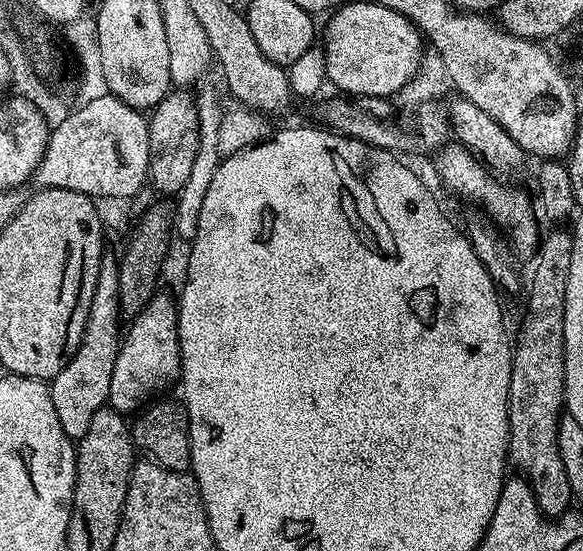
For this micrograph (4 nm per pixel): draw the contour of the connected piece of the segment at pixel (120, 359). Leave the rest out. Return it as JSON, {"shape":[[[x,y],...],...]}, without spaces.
{"shape":[[[155,293],[154,298],[132,319],[129,323],[130,331],[127,334],[125,331],[118,348],[116,368],[112,368],[108,405],[111,410],[117,410],[123,416],[130,416],[133,410],[133,414],[141,411],[154,398],[153,394],[158,394],[161,390],[168,389],[169,386],[177,387],[182,376],[182,357],[178,339],[178,303],[173,297],[169,298],[168,295],[162,293]]]}

